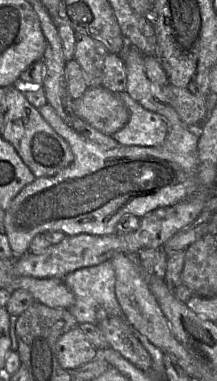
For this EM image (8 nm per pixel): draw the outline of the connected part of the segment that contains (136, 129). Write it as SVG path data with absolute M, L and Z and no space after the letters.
M115 93L129 112L127 124L112 135L120 145L152 147L160 145L167 135L169 122L133 100L128 93Z

